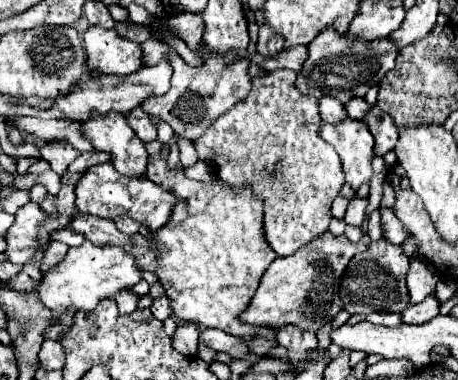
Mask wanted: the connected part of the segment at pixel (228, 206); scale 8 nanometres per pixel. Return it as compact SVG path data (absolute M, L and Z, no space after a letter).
M161 155L149 157L145 175L187 201L187 205L179 203L175 207L171 221L159 229L159 233L153 233L155 247L147 247L147 239L143 235L127 237L119 233L113 221L99 221L79 209L73 213L69 227L95 245L123 247L135 257L139 269L153 271L165 287L175 315L183 323L217 327L241 337L243 341L251 341L255 337L275 339L275 329L267 325L249 325L239 319L257 291L259 277L263 277L265 269L277 257L263 235L263 201L253 197L251 189L233 191L223 185L223 181L215 181L211 185L191 181L183 175L183 171L169 169Z

